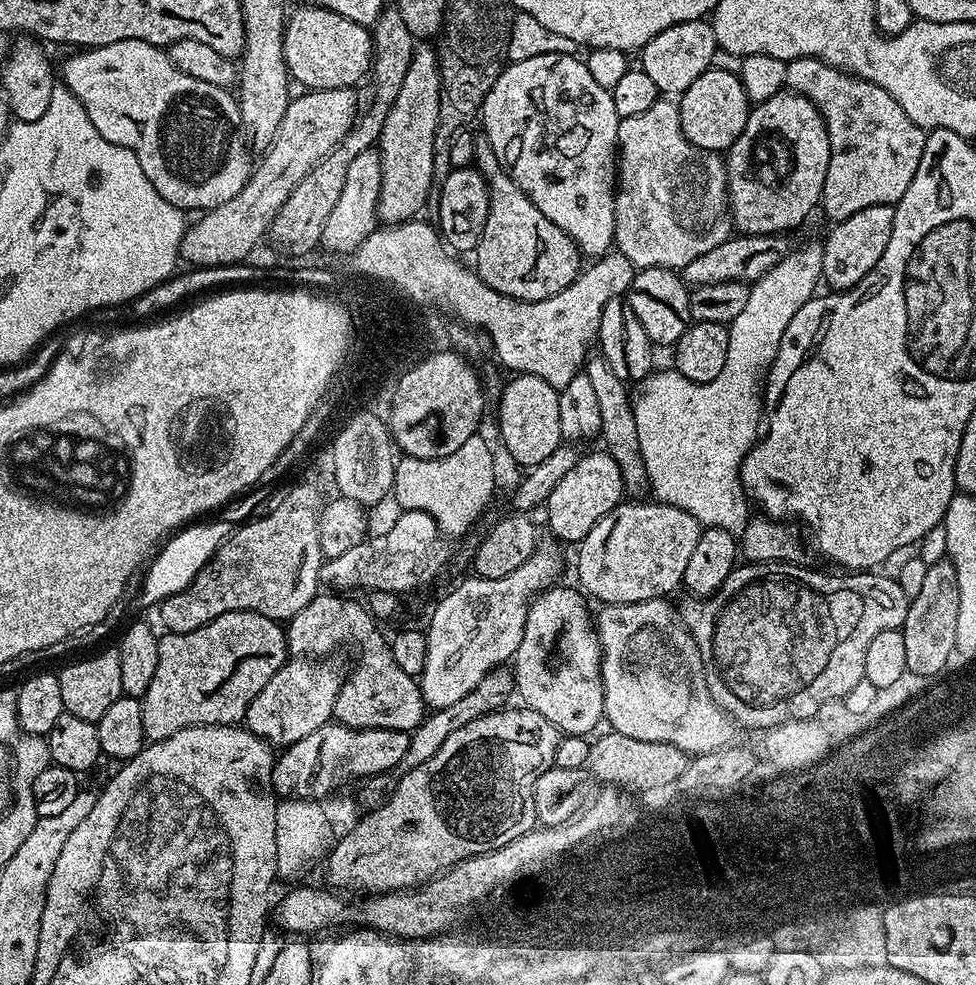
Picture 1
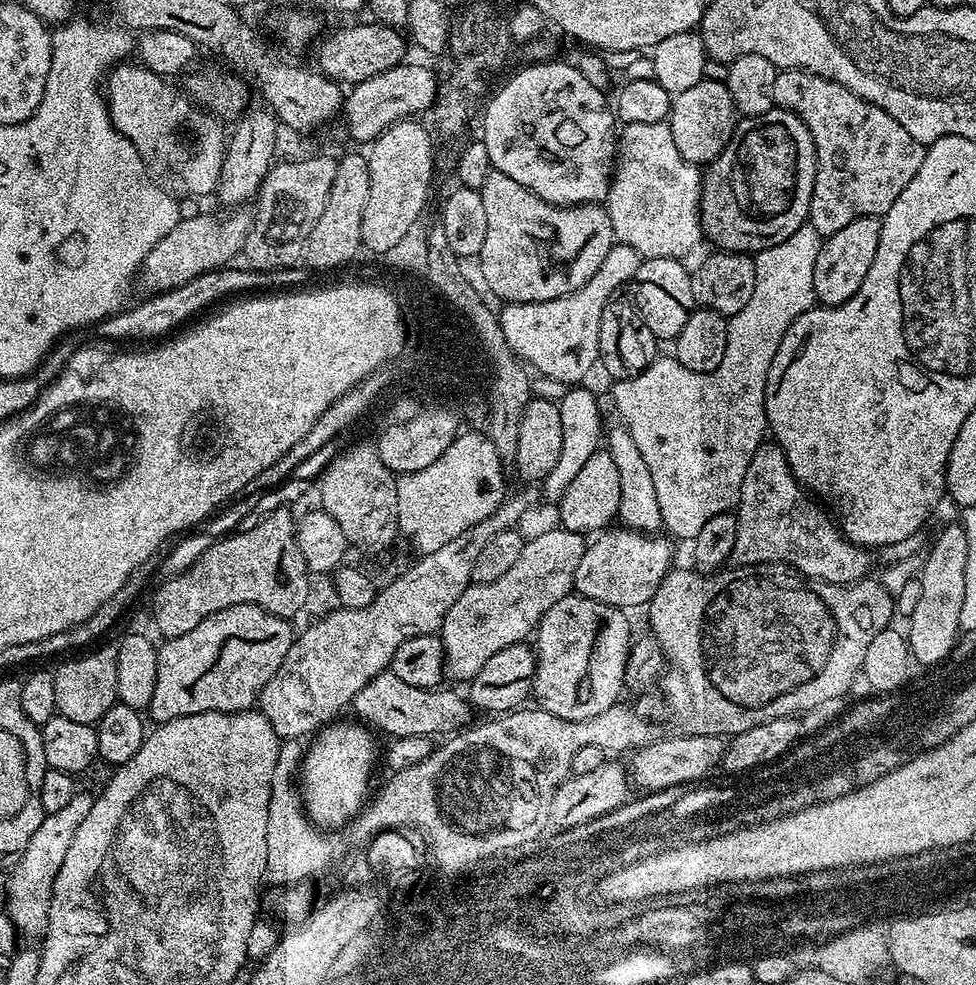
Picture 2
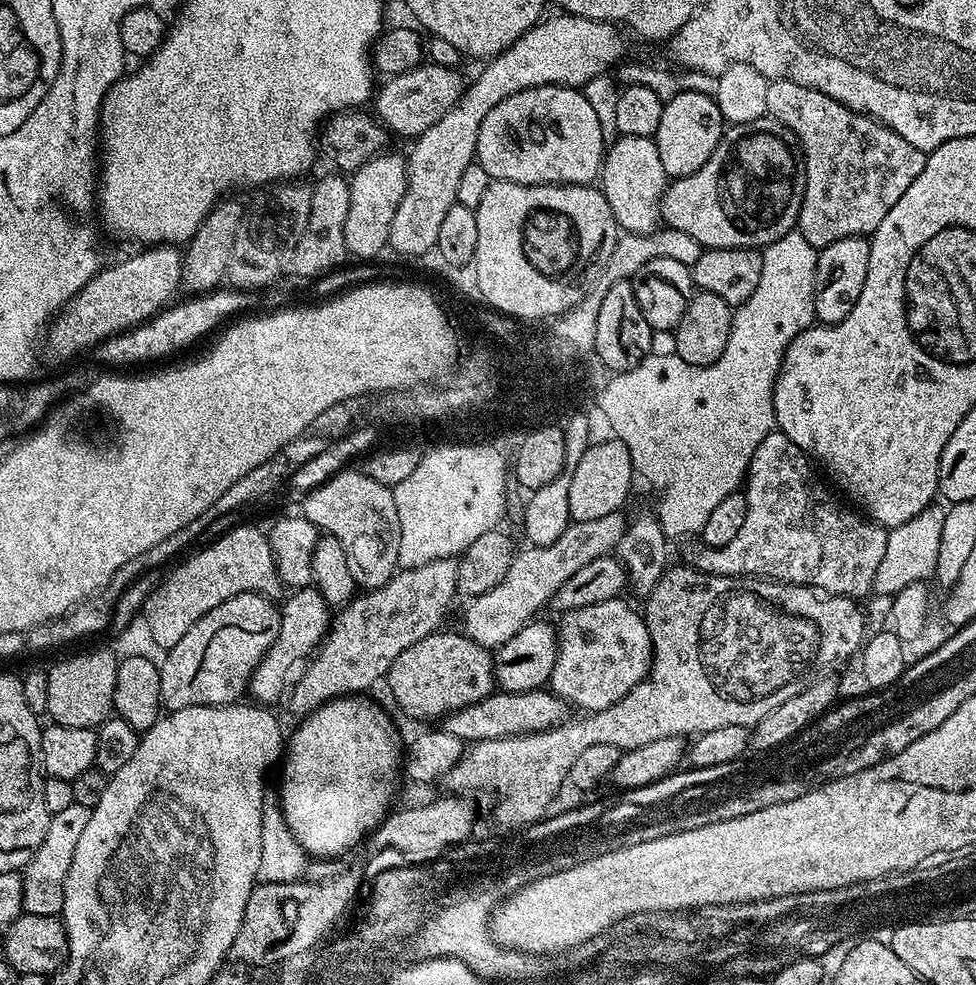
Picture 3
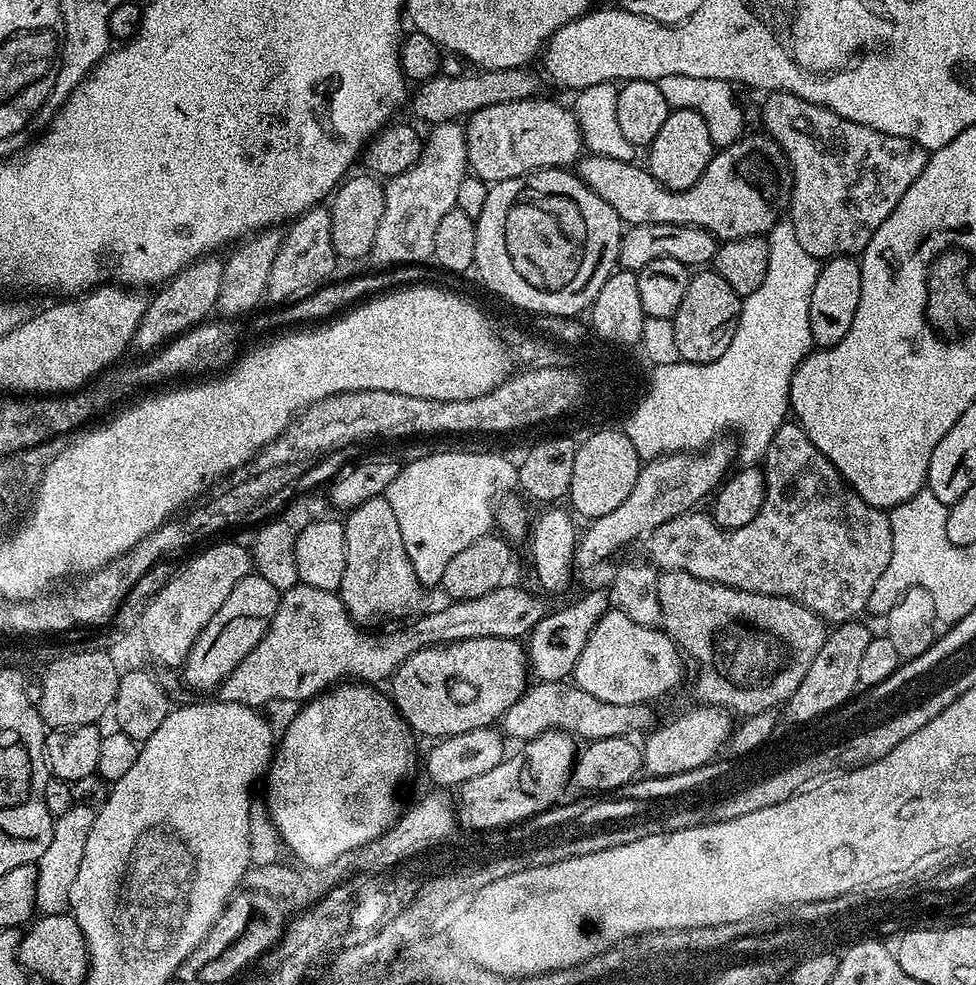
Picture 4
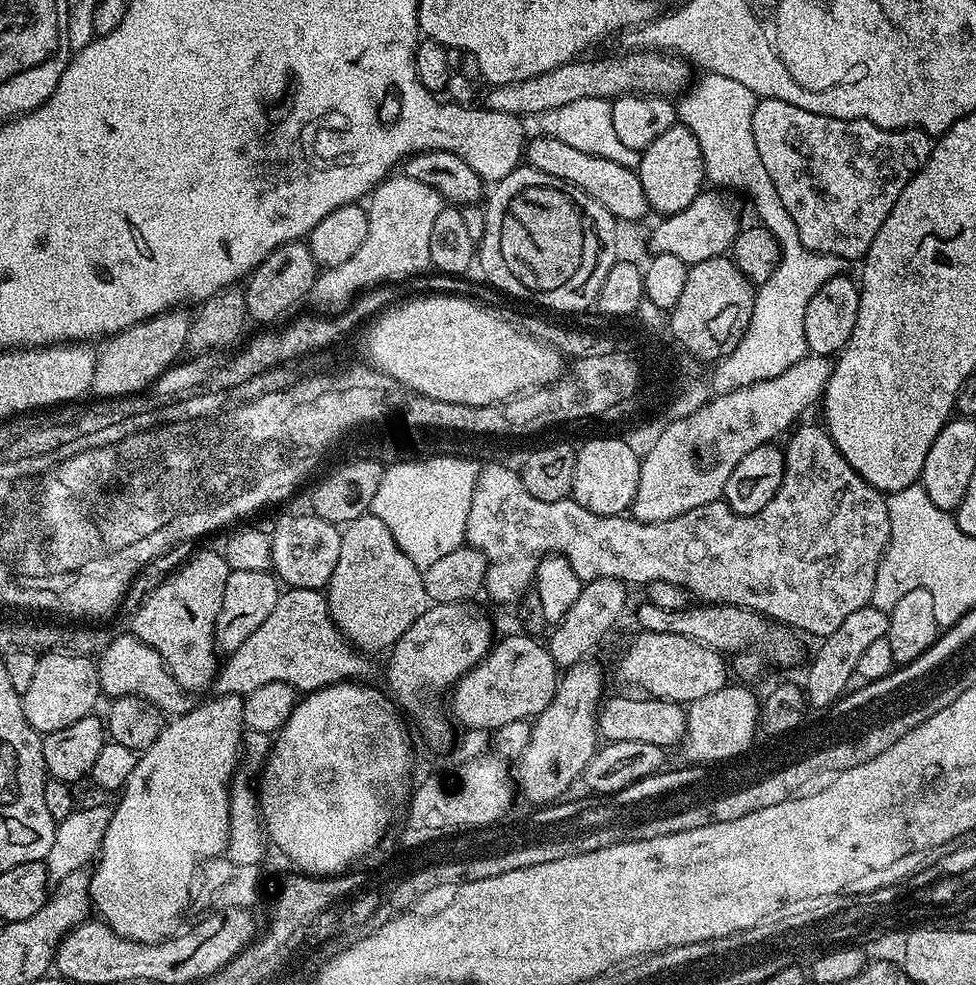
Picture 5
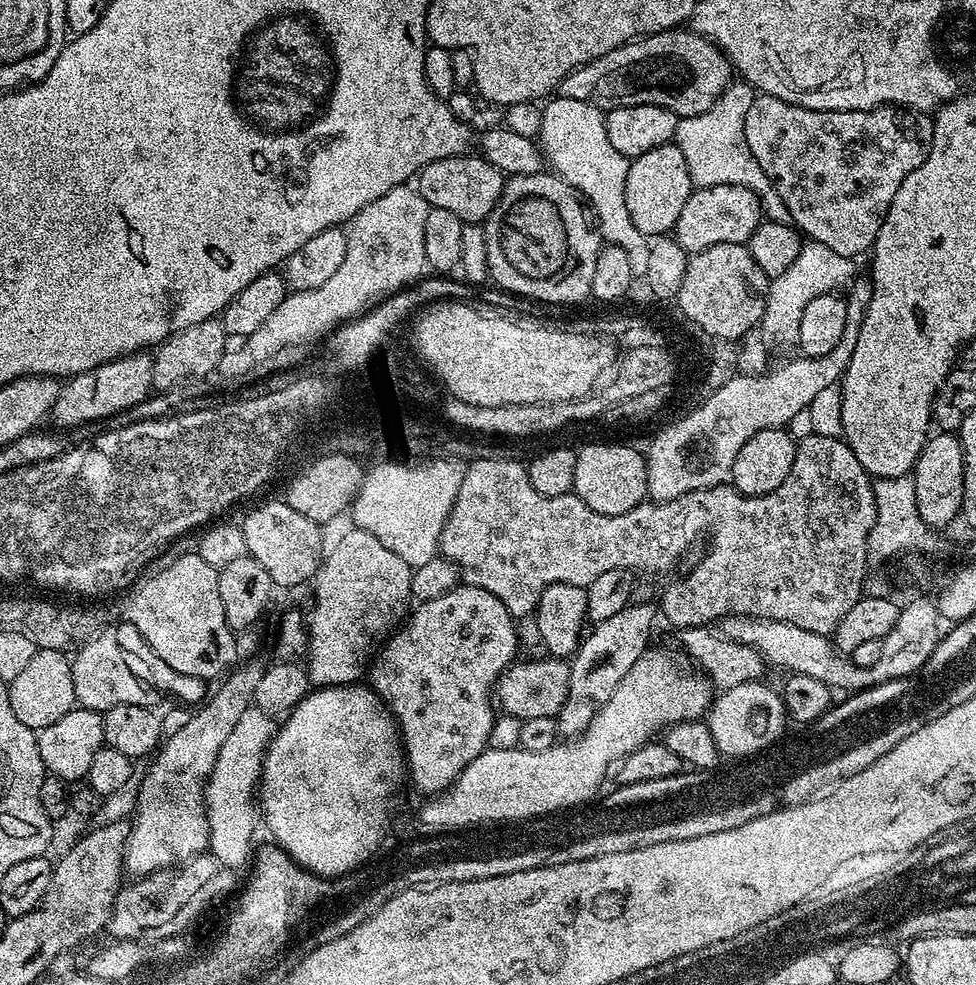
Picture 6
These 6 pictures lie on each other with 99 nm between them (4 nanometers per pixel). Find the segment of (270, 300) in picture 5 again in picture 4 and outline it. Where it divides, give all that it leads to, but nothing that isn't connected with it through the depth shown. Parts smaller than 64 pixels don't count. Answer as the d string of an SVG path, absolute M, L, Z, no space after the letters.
M327 207L311 208L291 221L289 228L292 229L287 229L278 250L278 258L274 258L274 266L270 266L266 296L276 306L298 300L301 296L309 296L313 290L321 288L337 275L338 257L332 241L332 214Z

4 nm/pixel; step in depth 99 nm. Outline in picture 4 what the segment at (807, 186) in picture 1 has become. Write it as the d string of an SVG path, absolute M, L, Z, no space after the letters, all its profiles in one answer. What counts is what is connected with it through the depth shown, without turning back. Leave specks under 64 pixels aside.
M763 131L751 132L741 136L734 143L721 147L706 166L702 178L698 178L698 182L694 182L694 186L681 192L664 188L649 174L647 167L640 165L639 168L639 163L609 156L581 155L578 161L578 175L580 181L590 190L594 190L594 194L598 194L598 198L602 198L602 202L609 204L619 214L621 221L628 226L634 224L698 226L705 228L720 242L764 236L776 225L777 220L781 219L782 213L788 207L792 178L786 171L784 151L778 146L778 142L774 142L771 136Z

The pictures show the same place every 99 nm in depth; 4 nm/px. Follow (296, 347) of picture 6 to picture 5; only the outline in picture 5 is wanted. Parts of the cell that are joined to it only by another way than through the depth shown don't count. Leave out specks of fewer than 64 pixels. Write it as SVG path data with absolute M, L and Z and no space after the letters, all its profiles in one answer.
M392 174L381 180L366 200L368 221L366 239L362 241L362 246L358 246L357 252L351 258L346 258L342 266L325 268L317 275L314 286L307 294L307 303L312 303L317 313L336 316L340 312L345 312L348 305L367 288L377 288L379 284L395 284L397 281L427 273L433 267L430 256L430 234L433 233L433 223L438 217L438 212L445 207L446 201L433 188L424 186L422 182L414 182L406 175Z

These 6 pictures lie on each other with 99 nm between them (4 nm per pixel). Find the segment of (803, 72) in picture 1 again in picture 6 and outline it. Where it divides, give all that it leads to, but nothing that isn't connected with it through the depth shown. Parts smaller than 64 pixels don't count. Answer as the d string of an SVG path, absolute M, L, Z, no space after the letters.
M760 94L750 106L750 110L746 110L746 146L750 146L750 154L754 154L758 166L762 166L762 170L766 174L766 178L770 178L774 190L778 190L778 198L782 198L786 210L792 215L792 224L809 241L822 246L830 246L830 250L843 256L860 258L863 252L865 255L876 243L878 230L890 210L890 202L894 202L894 194L898 194L898 186L902 186L902 182L906 182L906 178L910 174L914 174L914 170L918 170L918 166L922 166L922 162L926 162L934 142L932 121L933 117L927 112L917 112L911 108L899 106L871 108L865 112L823 112L822 110L803 108L790 102L782 102L782 98Z

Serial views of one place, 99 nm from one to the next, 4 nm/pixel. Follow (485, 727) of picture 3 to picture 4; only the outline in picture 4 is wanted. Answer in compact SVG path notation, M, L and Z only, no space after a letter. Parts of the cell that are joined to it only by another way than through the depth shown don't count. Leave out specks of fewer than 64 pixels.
M542 680L528 686L521 697L506 710L498 724L505 737L512 739L513 736L514 739L520 740L519 742L533 740L538 738L538 734L555 728L587 742L598 738L618 738L636 734L632 732L647 733L657 723L655 714L648 708L651 707L647 703L602 702L594 698L594 694L586 694L586 690L568 680Z

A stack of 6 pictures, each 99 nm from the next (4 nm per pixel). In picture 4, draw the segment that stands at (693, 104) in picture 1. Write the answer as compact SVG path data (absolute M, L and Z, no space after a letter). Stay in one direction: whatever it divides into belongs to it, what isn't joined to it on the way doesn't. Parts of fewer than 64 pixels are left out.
M674 108L669 111L666 122L662 122L662 130L658 130L658 138L647 145L648 161L646 167L656 181L664 188L675 192L686 190L702 178L706 166L714 155L714 145L710 138L710 126L706 126L706 118L694 110Z

